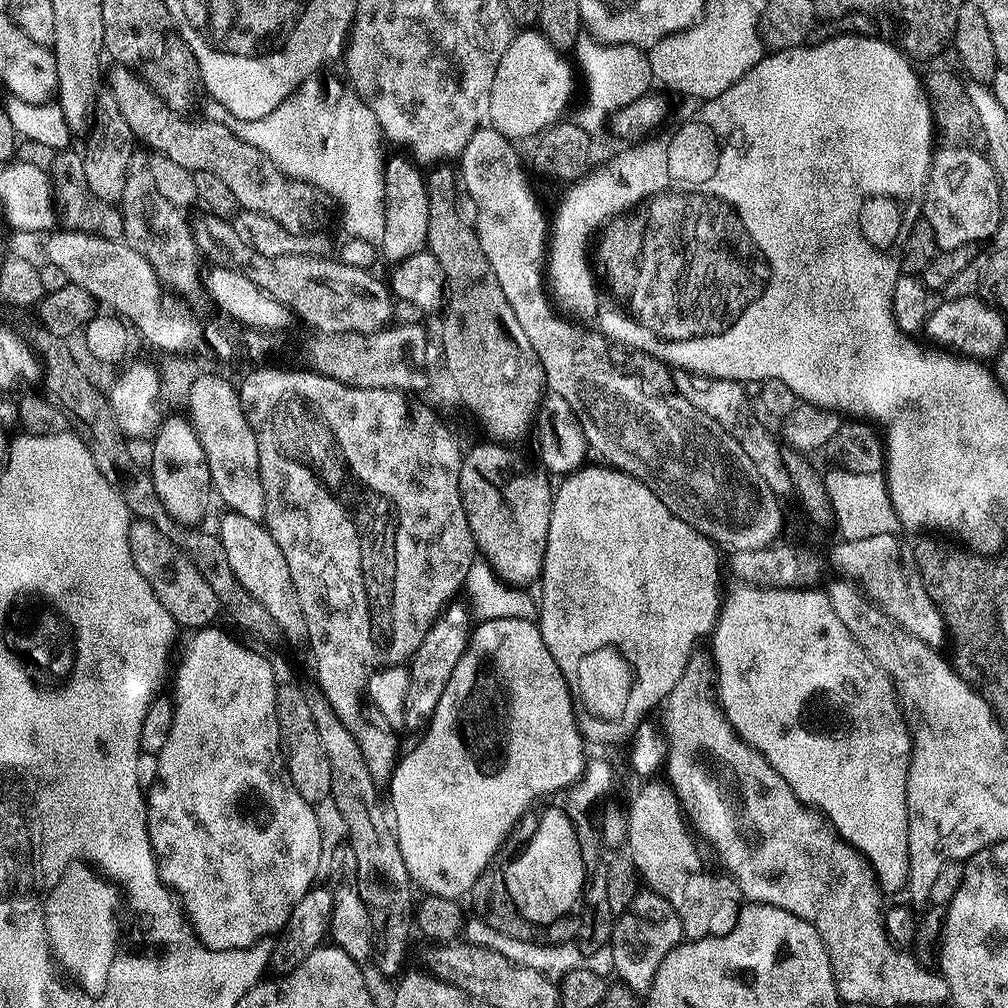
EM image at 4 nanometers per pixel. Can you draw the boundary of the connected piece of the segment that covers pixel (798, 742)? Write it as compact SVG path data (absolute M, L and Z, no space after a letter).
M736 586L732 593L723 597L720 616L712 629L710 659L714 665L714 691L717 701L724 710L724 717L730 722L737 737L744 740L761 757L768 759L767 767L785 780L790 790L801 804L807 804L819 810L824 819L836 829L847 844L852 845L869 864L883 891L896 892L908 883L908 807L906 806L906 778L912 761L912 733L908 730L908 721L900 710L896 690L892 679L854 642L850 630L842 626L838 614L834 614L828 605L827 595L823 591L812 592L811 587L795 588L753 588Z

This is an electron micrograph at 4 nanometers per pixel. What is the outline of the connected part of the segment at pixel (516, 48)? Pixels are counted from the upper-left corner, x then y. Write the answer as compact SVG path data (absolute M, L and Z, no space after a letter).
M517 31L512 39L510 50L502 60L500 78L496 81L498 95L494 100L494 116L505 136L509 138L527 138L530 135L543 134L565 115L556 104L556 92L567 88L573 93L576 88L576 74L571 64L556 64L557 45L553 44L543 31Z

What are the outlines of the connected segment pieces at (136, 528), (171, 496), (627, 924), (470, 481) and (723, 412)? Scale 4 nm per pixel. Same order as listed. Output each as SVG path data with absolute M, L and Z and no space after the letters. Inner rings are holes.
M133 519L130 526L130 554L134 558L134 566L138 566L140 579L148 583L149 588L153 588L158 602L166 606L181 629L207 628L215 621L212 619L216 615L221 615L218 594L210 590L210 582L202 578L195 562L149 520Z
M187 415L172 416L169 420L167 417L156 431L152 445L154 446L154 462L150 475L162 506L179 524L203 525L200 523L208 512L208 495L211 497L214 489L200 434L193 428L191 419Z
M651 890L637 891L632 907L615 921L610 941L612 964L616 967L619 983L637 994L647 993L652 979L658 974L658 966L670 950L685 939L678 914L658 893Z
M491 443L480 444L469 452L467 449L461 459L462 502L479 555L492 563L501 580L527 589L528 584L535 585L539 581L544 565L554 488L548 485L547 475L527 476L524 472L512 472L512 460L504 449L507 447Z
M683 368L675 369L673 376L676 392L696 409L702 410L708 417L717 420L740 443L742 450L756 467L756 472L762 474L764 483L773 493L781 494L780 492L789 491L791 493L793 491L792 477L788 475L788 467L784 461L785 449L782 447L777 433L775 436L774 433L767 432L756 421L756 416L752 413L753 401L749 397L747 387L741 381L718 380L712 376L688 372Z

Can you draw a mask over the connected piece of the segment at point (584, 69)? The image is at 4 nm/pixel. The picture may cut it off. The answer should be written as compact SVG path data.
M586 36L575 43L575 48L580 86L588 91L578 115L578 123L584 128L597 130L603 124L605 127L612 113L645 95L655 83L652 59L637 45L604 44L595 37Z

